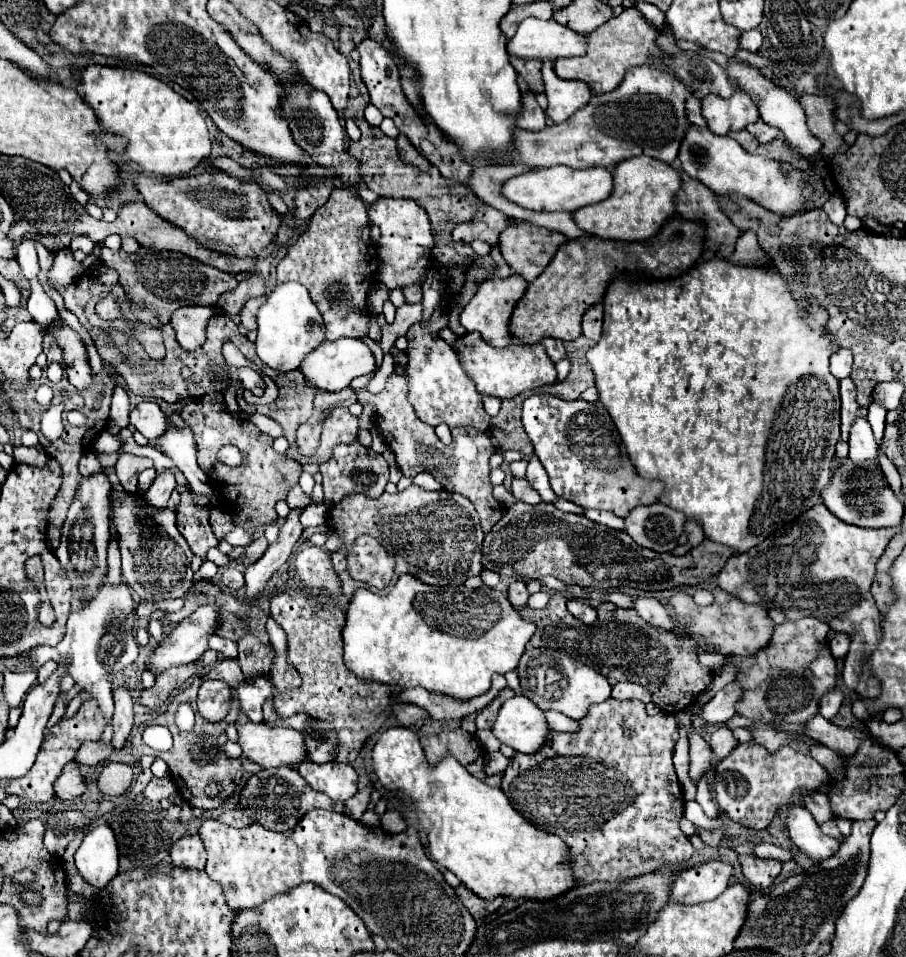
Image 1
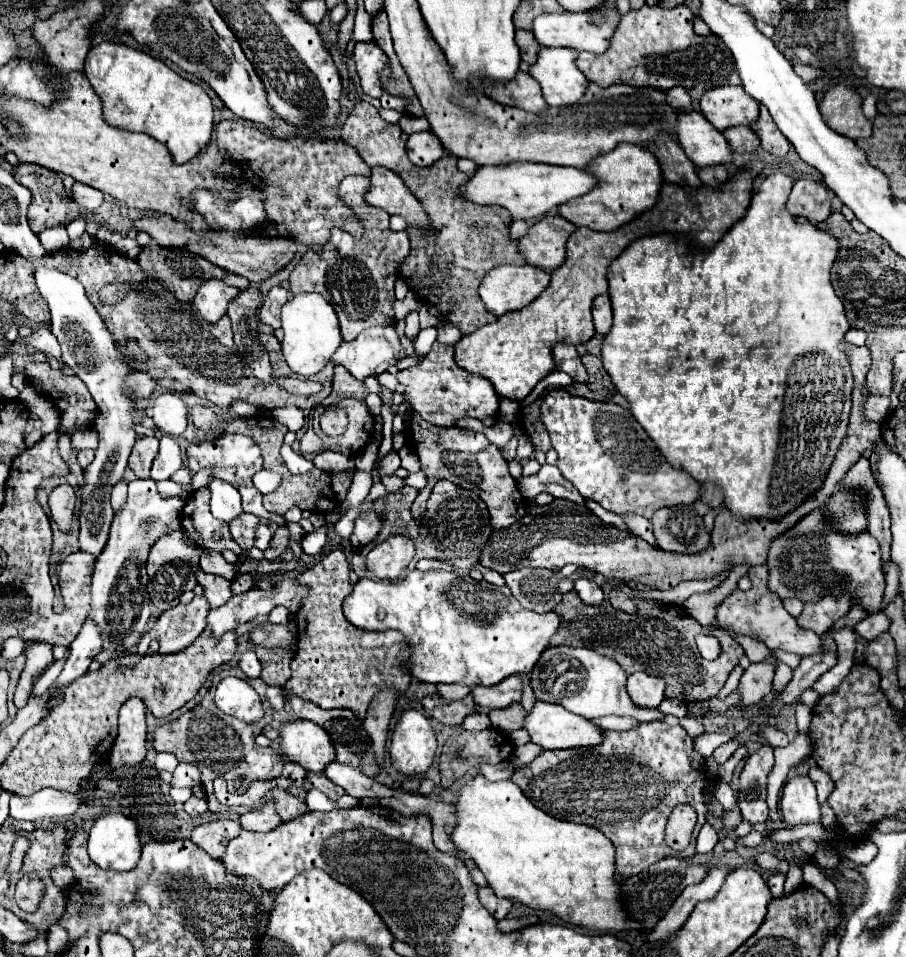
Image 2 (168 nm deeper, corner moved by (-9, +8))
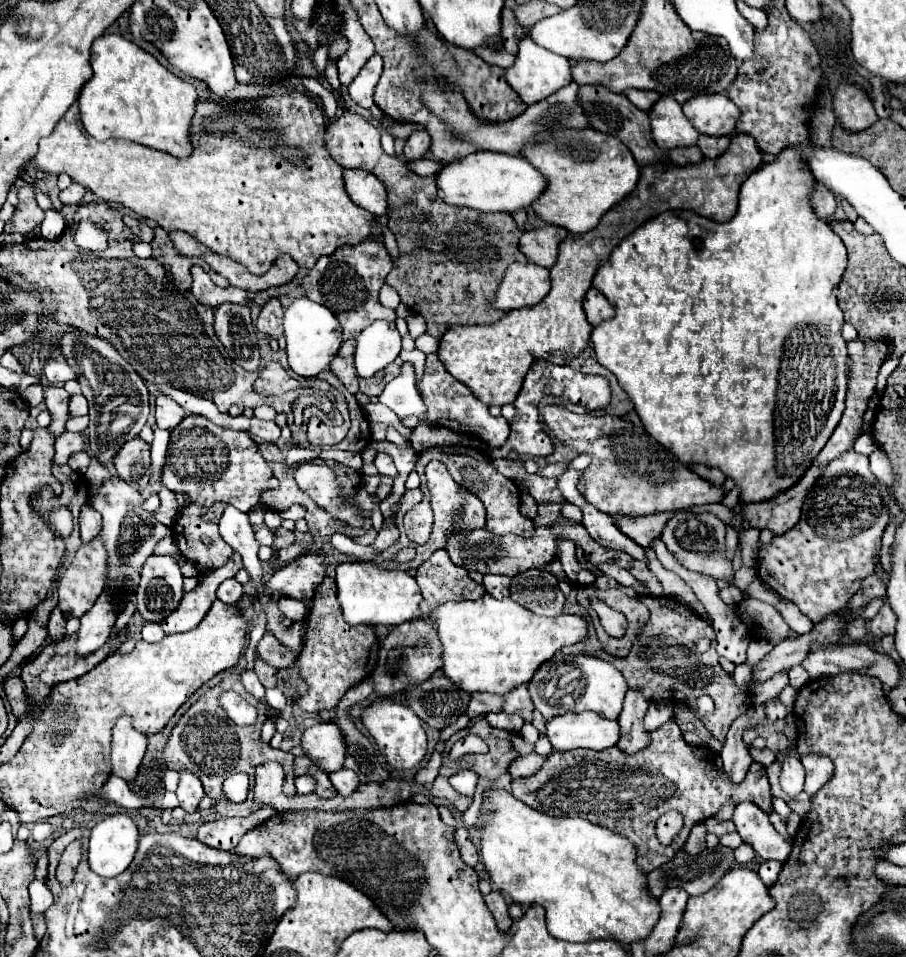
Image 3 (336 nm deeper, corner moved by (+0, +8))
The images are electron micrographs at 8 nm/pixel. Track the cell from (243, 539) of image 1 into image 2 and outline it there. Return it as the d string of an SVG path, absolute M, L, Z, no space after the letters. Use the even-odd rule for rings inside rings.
M259 524L259 528L257 528L257 534L255 534L255 546L257 548L261 548L261 550L265 550L267 546L269 546L269 542L271 542L271 530L267 528L267 524Z

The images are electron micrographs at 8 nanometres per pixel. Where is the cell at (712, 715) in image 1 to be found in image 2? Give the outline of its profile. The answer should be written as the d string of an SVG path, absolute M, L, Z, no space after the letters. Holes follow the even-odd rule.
M759 662L759 664L751 664L739 684L739 692L741 692L741 702L739 706L751 706L757 704L763 696L767 696L771 692L771 682L773 682L773 674L775 674L775 664L771 662Z

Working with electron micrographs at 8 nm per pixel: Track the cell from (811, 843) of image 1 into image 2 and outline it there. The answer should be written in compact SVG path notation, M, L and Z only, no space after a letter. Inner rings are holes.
M791 776L783 786L781 812L785 826L801 822L819 822L819 802L815 784L809 776Z

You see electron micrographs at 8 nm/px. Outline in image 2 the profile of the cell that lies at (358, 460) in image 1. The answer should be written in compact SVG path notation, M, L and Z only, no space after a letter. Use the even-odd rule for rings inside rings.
M393 450L393 452L389 452L389 454L383 458L383 462L381 462L381 466L379 466L379 474L381 474L381 476L383 476L383 474L393 474L397 468L399 468L399 456L397 456L397 452Z

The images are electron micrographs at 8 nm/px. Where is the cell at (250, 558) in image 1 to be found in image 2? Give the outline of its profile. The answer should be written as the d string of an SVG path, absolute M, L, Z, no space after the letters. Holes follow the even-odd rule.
M279 528L279 530L275 532L275 536L273 536L269 548L265 550L265 558L267 558L267 560L279 558L279 556L289 548L289 540L291 540L289 530L287 530L287 528Z

